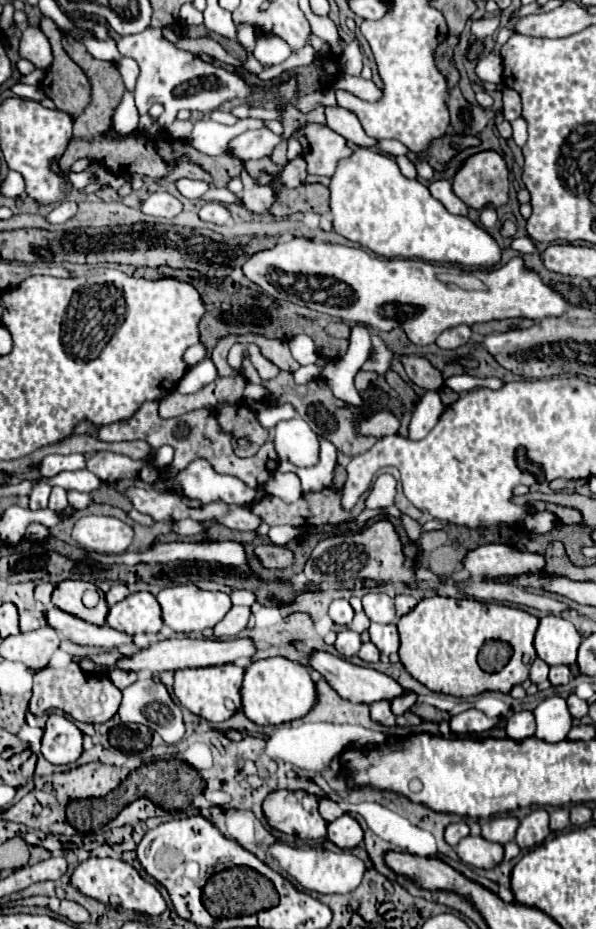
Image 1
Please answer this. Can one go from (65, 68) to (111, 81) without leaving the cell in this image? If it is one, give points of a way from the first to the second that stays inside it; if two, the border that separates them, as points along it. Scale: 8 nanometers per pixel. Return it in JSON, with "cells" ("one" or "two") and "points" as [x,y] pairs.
{"cells":"two","points":[[62,35],[62,45],[65,52],[83,70],[85,76],[88,76],[91,85],[91,99],[81,114]]}

